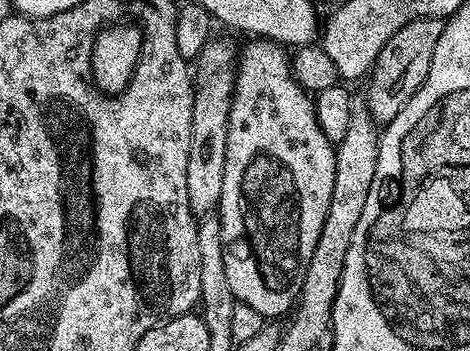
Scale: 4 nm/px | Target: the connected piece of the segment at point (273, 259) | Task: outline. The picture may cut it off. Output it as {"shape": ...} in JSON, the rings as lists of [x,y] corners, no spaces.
{"shape":[[[248,40],[248,43],[242,46],[238,54],[236,94],[232,97],[232,107],[228,117],[228,135],[226,136],[226,176],[222,180],[222,196],[218,207],[218,217],[221,224],[226,277],[230,282],[230,292],[233,293],[237,302],[250,304],[250,308],[254,308],[254,312],[258,312],[266,320],[280,320],[280,317],[283,319],[296,305],[302,288],[302,280],[306,276],[306,268],[310,264],[310,258],[314,256],[314,246],[318,244],[318,236],[322,232],[322,224],[326,220],[330,200],[334,196],[335,171],[336,146],[324,135],[318,124],[313,95],[297,82],[293,74],[293,63],[290,61],[289,51],[279,42]]]}

